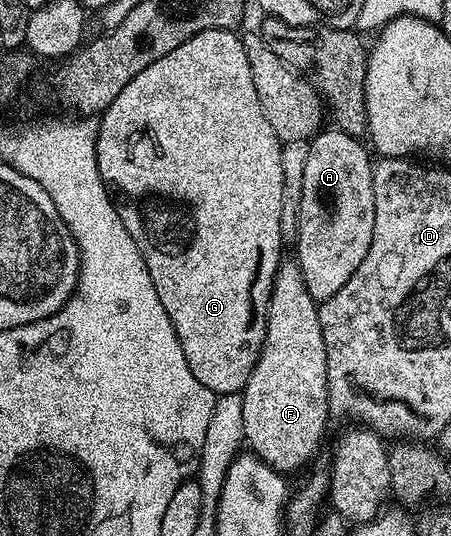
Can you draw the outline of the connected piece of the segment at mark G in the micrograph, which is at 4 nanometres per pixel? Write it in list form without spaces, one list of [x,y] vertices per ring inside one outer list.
[[[218,27],[205,29],[185,45],[173,49],[173,53],[165,53],[165,57],[157,57],[153,65],[145,65],[109,106],[101,112],[95,133],[97,149],[97,167],[107,184],[119,210],[125,229],[129,229],[129,237],[137,241],[137,249],[147,266],[149,277],[153,277],[153,289],[157,289],[157,297],[161,297],[161,305],[165,305],[165,313],[169,313],[169,321],[173,321],[177,341],[181,341],[181,353],[185,353],[185,361],[189,361],[189,369],[193,369],[193,377],[205,385],[216,397],[225,394],[242,392],[243,386],[249,381],[255,363],[265,341],[267,332],[267,310],[271,300],[271,290],[280,259],[285,255],[285,244],[281,233],[281,149],[277,133],[269,126],[265,117],[265,109],[261,109],[261,101],[257,97],[257,89],[253,86],[253,73],[249,73],[249,57],[245,57],[243,40],[234,30]]]

